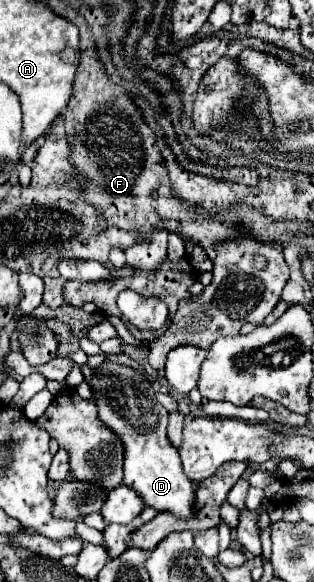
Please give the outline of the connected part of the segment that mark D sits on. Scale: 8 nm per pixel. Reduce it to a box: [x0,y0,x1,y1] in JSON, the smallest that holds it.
[90,364,196,518]

